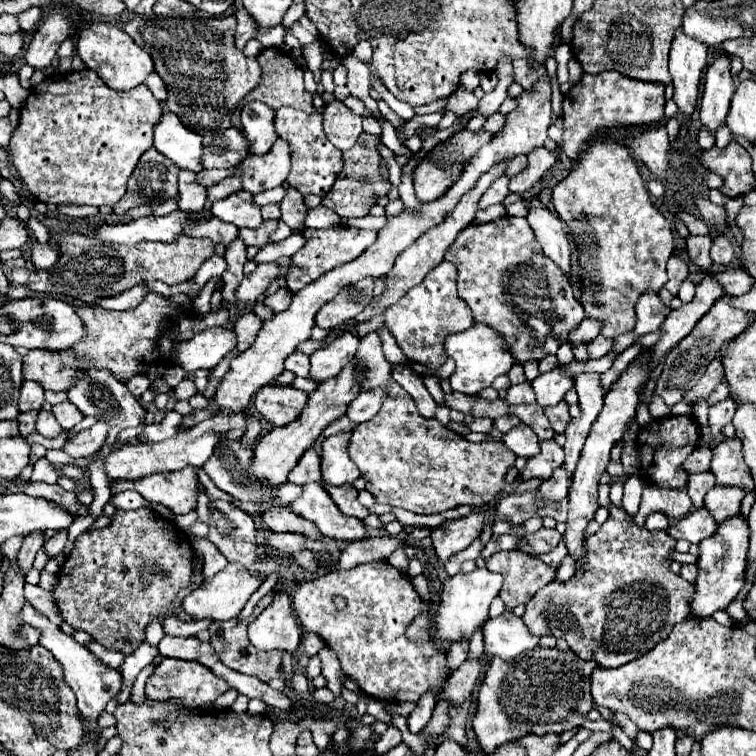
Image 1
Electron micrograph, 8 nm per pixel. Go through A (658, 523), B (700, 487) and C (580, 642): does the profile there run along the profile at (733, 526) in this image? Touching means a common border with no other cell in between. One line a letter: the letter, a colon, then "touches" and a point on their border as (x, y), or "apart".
A: apart
B: apart
C: touches (691, 598)

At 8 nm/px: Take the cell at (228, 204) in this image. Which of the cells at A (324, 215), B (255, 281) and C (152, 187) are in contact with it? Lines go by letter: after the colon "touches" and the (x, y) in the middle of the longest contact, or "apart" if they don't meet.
A: apart
B: apart
C: apart

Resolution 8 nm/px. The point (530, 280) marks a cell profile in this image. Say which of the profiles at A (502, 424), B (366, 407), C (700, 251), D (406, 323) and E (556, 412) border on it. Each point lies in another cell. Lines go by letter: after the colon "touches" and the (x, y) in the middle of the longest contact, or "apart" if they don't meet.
A: apart
B: apart
C: apart
D: touches (457, 289)
E: apart

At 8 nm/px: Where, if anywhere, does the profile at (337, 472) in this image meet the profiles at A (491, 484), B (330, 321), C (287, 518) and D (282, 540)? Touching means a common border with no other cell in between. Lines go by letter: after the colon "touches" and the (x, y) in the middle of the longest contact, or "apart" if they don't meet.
A: touches (350, 456)
B: apart
C: apart
D: apart

